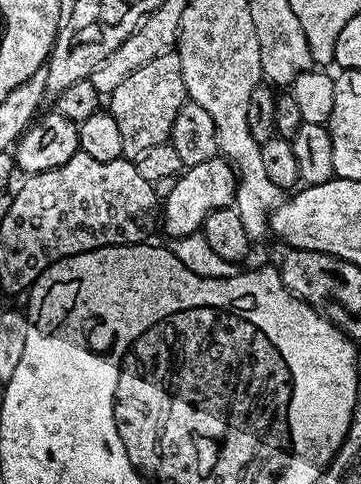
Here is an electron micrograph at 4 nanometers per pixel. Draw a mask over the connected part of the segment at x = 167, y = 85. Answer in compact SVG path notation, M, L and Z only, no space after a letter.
M176 51L150 59L150 63L138 67L134 75L129 75L120 86L114 87L107 98L106 109L114 123L118 123L123 156L135 159L150 151L150 147L158 147L158 143L168 141L172 136L174 119L187 100L186 79L182 79L182 59Z

